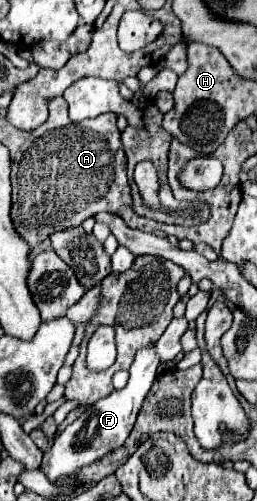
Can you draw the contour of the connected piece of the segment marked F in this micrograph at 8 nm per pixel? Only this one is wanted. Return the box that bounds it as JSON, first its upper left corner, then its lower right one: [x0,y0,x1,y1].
[41,348,159,484]

